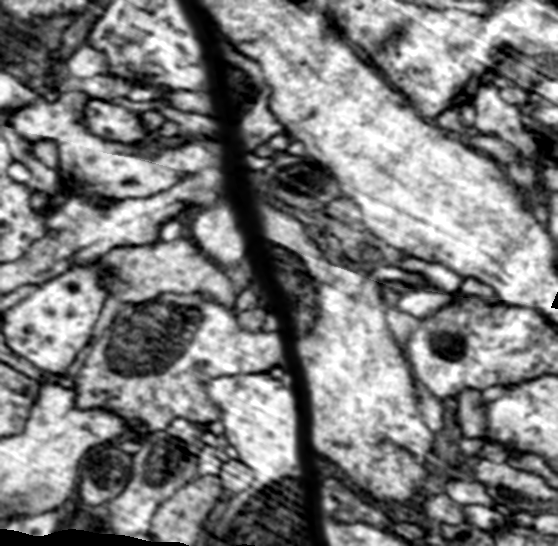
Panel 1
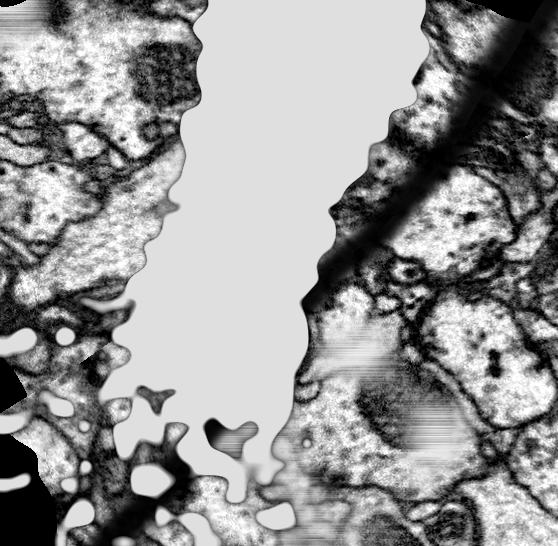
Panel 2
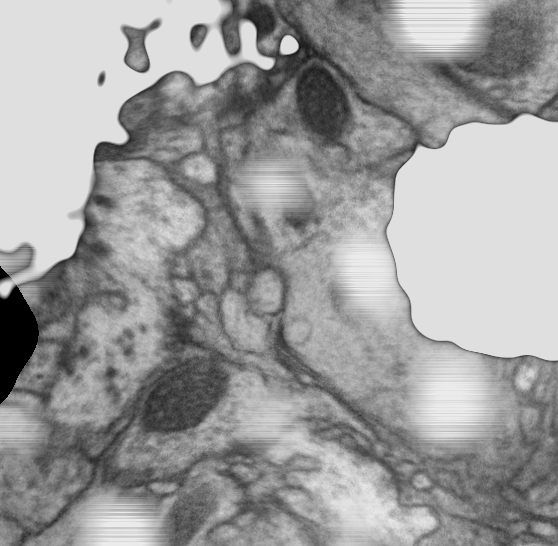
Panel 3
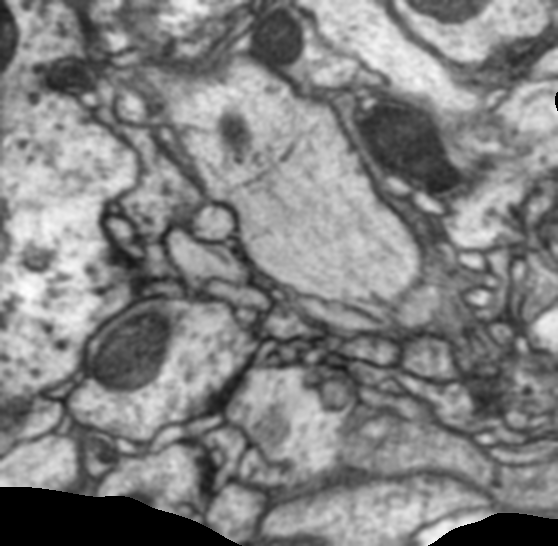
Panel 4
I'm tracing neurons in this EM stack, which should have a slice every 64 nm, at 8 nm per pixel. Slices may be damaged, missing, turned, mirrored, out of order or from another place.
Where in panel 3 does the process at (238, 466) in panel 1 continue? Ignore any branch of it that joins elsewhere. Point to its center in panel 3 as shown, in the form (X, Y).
(298, 503)

